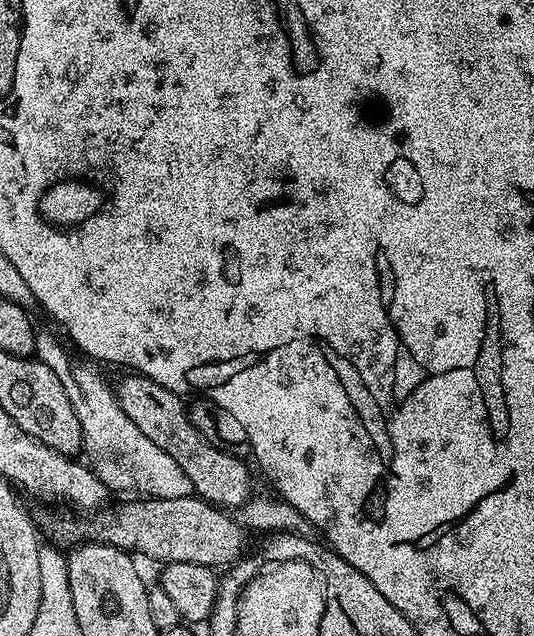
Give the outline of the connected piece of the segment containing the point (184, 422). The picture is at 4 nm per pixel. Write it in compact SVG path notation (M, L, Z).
M126 373L116 386L116 394L120 409L136 421L150 441L155 442L172 457L184 475L188 477L193 494L205 499L223 509L234 509L242 503L242 498L250 491L252 479L250 471L243 458L212 446L203 439L194 426L191 425L189 412L181 396L173 391L157 385L146 375Z

